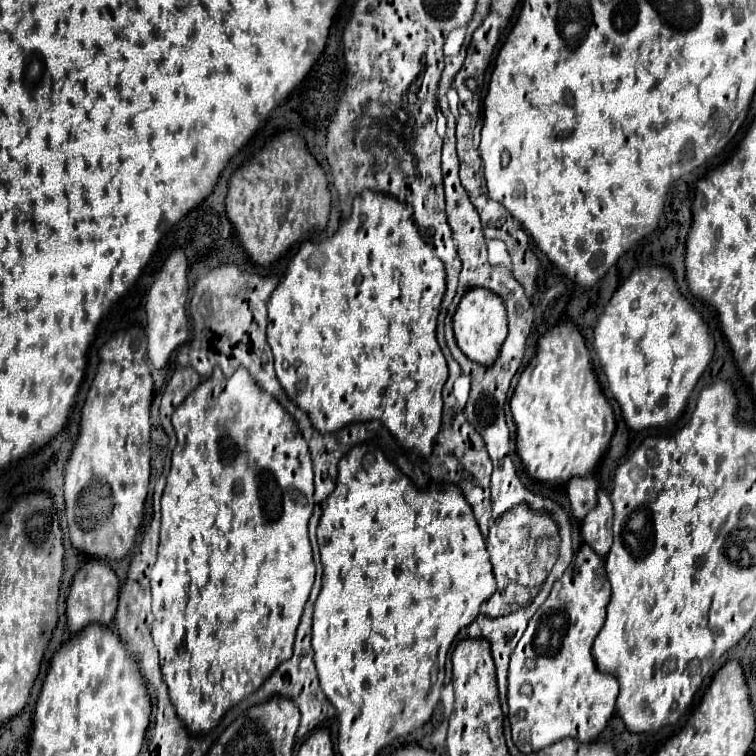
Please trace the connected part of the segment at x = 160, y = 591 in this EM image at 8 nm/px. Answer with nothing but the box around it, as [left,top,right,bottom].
[151,369,315,735]

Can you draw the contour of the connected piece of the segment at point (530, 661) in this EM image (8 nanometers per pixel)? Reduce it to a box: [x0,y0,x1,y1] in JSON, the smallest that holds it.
[509,545,619,753]

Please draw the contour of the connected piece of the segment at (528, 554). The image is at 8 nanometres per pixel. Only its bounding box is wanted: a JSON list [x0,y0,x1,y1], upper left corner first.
[481,505,559,617]

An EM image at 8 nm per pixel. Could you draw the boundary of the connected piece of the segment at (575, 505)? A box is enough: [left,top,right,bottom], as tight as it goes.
[567,477,597,519]

